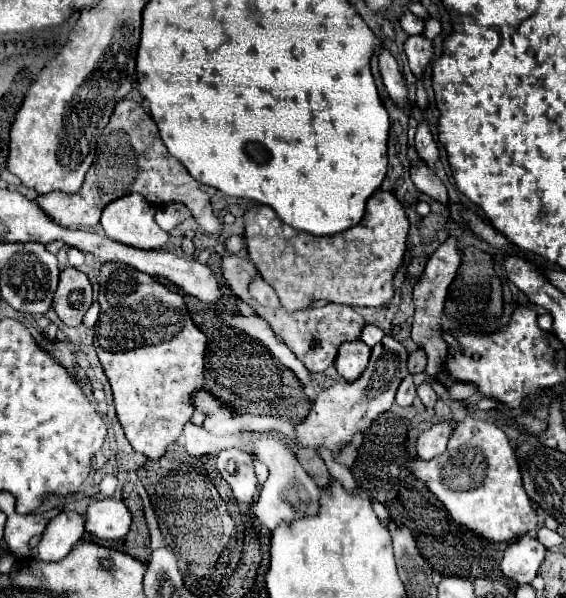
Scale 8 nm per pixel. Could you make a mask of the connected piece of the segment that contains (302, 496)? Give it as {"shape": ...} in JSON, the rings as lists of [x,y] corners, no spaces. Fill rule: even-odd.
{"shape":[[[250,431],[252,437],[248,441],[248,445],[252,447],[252,457],[266,463],[268,465],[268,479],[260,489],[260,497],[258,503],[254,505],[254,515],[260,519],[260,523],[268,529],[274,529],[280,521],[290,521],[290,519],[298,519],[304,515],[314,515],[318,511],[318,495],[320,495],[320,487],[310,481],[310,475],[302,469],[302,465],[298,463],[296,455],[286,449],[286,445],[274,437],[266,437],[260,431]]]}

